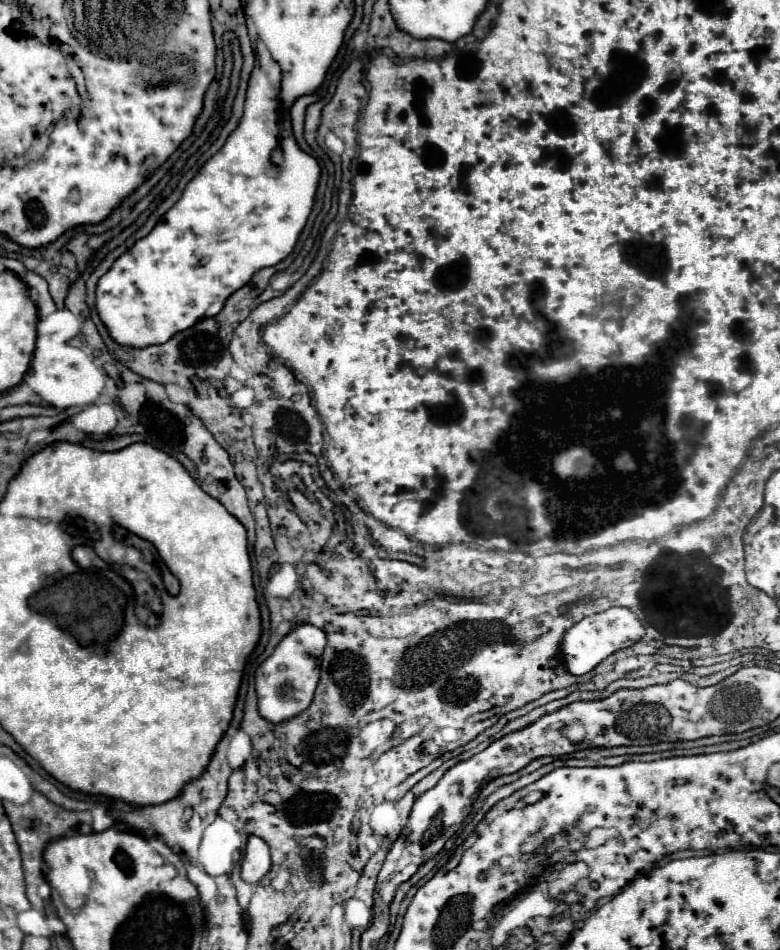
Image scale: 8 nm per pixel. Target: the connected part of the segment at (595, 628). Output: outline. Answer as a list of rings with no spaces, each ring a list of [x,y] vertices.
[[[609,608],[605,612],[587,616],[581,622],[573,624],[561,638],[559,658],[565,662],[569,674],[583,676],[591,672],[599,662],[603,662],[613,652],[633,646],[637,640],[641,640],[643,634],[645,630],[641,622],[637,620],[637,616],[633,616],[633,612],[629,612],[629,608]]]

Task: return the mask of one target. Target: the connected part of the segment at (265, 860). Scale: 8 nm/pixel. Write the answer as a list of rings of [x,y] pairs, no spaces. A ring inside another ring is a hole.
[[[249,836],[245,858],[241,862],[241,878],[249,884],[257,884],[271,868],[271,856],[269,856],[269,846],[257,838]]]

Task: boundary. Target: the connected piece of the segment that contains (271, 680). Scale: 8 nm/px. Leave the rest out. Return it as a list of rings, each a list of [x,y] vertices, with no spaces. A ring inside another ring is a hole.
[[[311,624],[291,630],[275,648],[275,652],[255,672],[255,688],[259,698],[259,714],[271,724],[283,724],[309,708],[319,684],[321,656],[327,646],[325,632]]]

